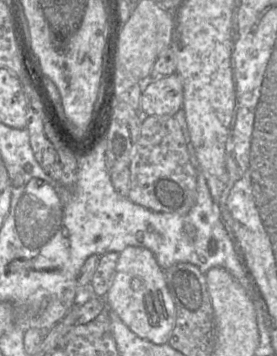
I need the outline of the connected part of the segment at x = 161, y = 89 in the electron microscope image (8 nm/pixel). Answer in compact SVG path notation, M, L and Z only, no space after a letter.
M173 73L154 82L142 92L139 111L143 115L174 115L183 105L184 86L179 74Z

